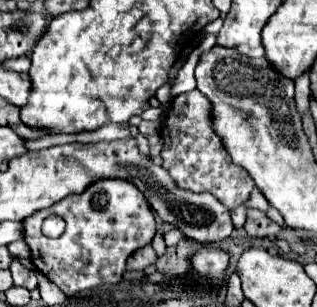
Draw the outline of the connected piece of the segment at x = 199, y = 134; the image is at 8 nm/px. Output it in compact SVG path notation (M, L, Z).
M200 92L182 94L178 96L178 100L174 100L172 108L162 118L162 168L170 174L178 188L190 192L210 192L228 210L234 210L250 198L256 182L242 166L236 166L232 162L230 154L222 144L222 138L212 128L214 114L210 108L210 100Z

